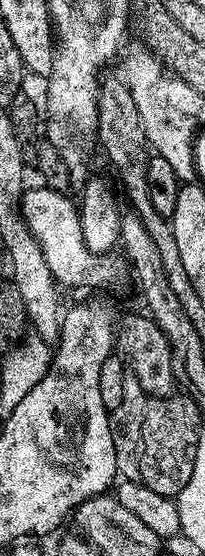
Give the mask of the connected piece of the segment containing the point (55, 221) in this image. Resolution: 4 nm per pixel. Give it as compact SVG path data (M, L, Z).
M40 187L28 188L21 198L23 220L35 237L35 242L39 244L52 277L59 283L81 280L83 271L86 267L88 270L91 261L86 243L82 239L79 210L76 202L71 202L67 196L66 192L58 189Z

